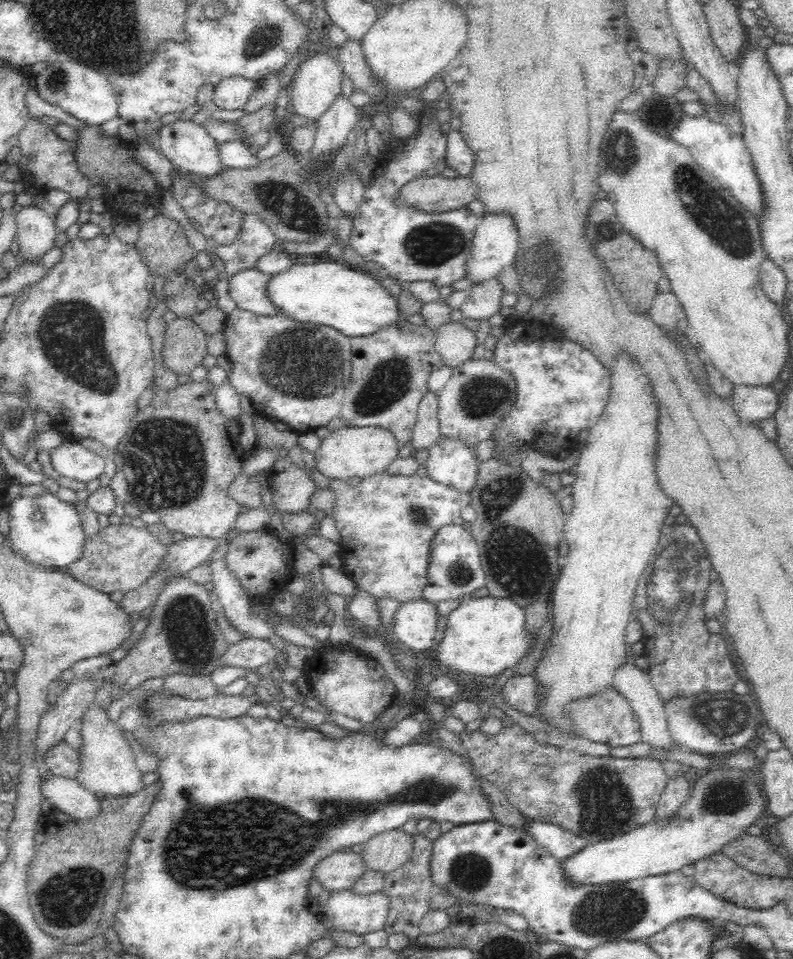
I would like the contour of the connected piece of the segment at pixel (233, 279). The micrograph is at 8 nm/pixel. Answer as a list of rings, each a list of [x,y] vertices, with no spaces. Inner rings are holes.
[[[254,268],[237,272],[228,278],[228,293],[236,306],[257,315],[278,315],[278,309],[268,301],[266,282],[269,274]]]

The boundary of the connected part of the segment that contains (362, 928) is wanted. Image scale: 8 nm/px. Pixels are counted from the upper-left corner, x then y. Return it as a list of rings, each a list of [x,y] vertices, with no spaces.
[[[342,889],[330,892],[318,917],[325,928],[365,935],[384,928],[389,908],[389,896],[383,890],[360,895]]]

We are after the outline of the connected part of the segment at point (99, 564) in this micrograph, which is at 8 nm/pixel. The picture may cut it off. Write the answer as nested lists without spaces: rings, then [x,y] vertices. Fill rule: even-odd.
[[[109,524],[84,540],[80,558],[66,566],[68,574],[78,582],[104,594],[118,592],[128,594],[152,578],[168,554],[168,546],[162,544],[147,530],[128,524]]]

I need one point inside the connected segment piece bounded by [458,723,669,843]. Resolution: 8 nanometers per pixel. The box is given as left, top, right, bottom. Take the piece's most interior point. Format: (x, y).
(598, 797)

